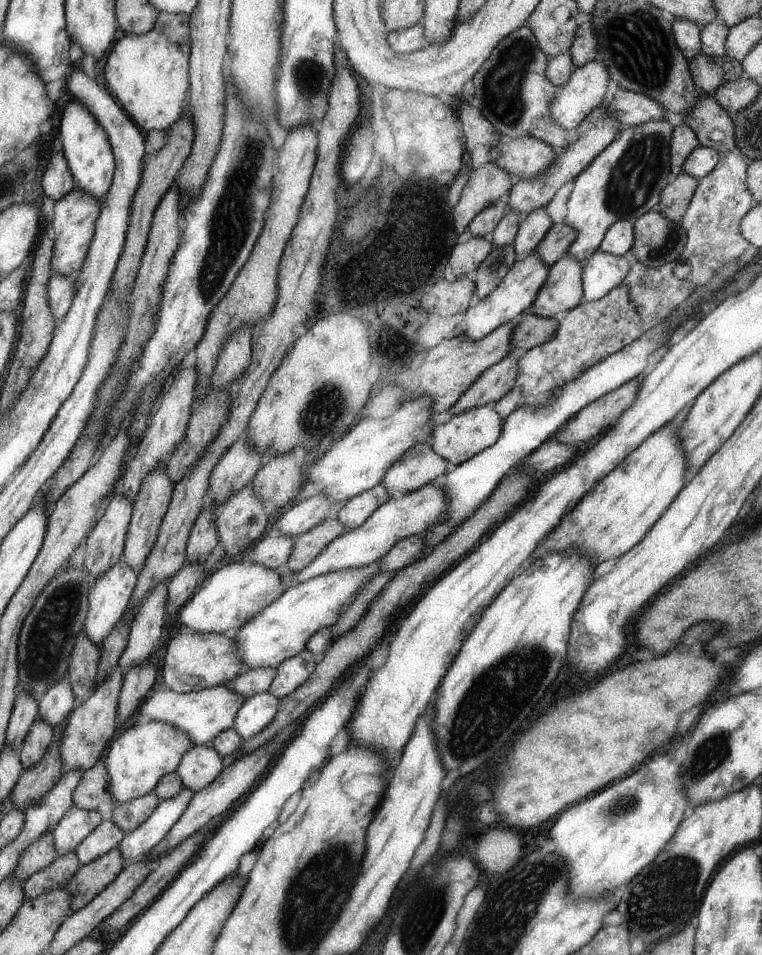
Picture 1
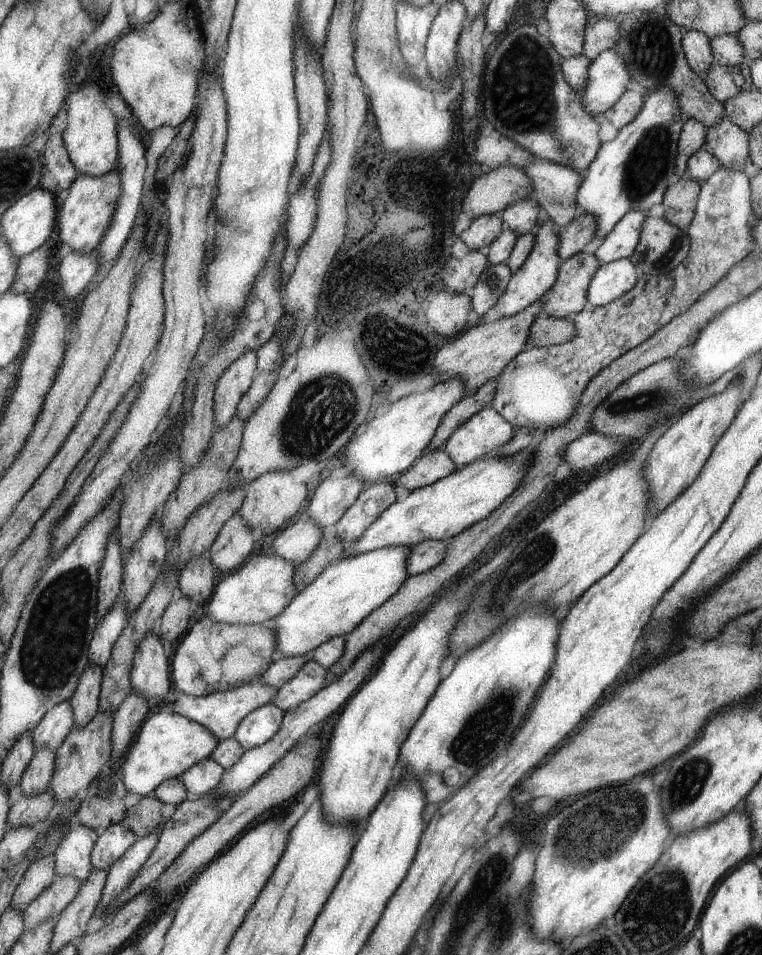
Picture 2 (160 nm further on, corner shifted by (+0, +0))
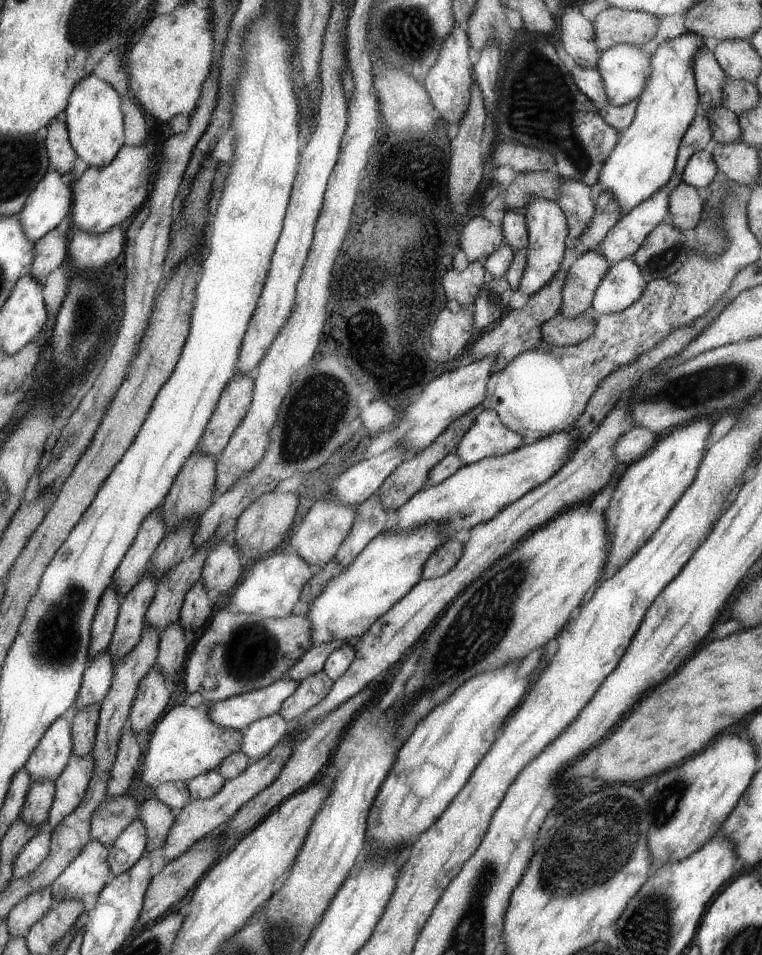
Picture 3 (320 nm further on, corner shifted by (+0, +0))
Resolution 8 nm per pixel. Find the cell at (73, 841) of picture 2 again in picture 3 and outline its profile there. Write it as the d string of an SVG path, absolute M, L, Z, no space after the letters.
M90 839L84 850L51 884L54 900L82 901L88 894L99 894L106 884L106 876L110 876L111 872L108 853L108 848L101 842Z

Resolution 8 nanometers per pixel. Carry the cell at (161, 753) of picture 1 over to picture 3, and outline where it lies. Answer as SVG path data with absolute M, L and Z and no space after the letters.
M202 703L196 707L183 704L164 713L164 718L148 735L148 740L148 752L139 774L144 783L156 786L168 781L187 783L198 775L218 770L227 756L241 750L243 732L216 724L209 715L209 704Z

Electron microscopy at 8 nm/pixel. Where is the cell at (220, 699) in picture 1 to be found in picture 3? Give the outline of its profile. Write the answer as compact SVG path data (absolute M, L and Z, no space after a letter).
M284 676L266 688L210 703L209 715L221 727L244 730L257 720L278 713L284 702L295 694L299 682Z

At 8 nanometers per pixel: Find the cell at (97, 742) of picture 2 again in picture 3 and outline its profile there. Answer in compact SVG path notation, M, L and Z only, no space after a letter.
M91 754L85 757L72 756L63 774L55 780L55 798L44 831L53 833L79 807L87 794L94 770L95 762Z

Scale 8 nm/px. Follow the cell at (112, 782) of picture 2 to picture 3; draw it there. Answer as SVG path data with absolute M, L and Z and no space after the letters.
M126 793L124 796L110 799L92 815L91 839L101 842L106 848L114 844L115 838L136 819L135 800Z

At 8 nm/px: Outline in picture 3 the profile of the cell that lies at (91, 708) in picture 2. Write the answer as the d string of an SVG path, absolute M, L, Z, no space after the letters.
M90 705L78 709L74 716L74 724L71 728L74 733L74 754L77 757L85 757L92 752L96 742L99 710L100 706Z

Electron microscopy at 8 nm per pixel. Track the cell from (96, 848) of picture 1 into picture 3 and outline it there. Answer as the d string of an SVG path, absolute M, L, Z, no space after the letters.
M134 819L114 844L108 847L108 862L115 876L130 870L147 852L147 832L140 819Z

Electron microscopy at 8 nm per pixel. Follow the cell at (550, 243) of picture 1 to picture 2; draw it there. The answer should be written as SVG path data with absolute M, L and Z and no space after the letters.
M580 211L578 216L560 231L559 255L566 260L582 252L582 248L597 236L597 228L598 219L586 211Z

